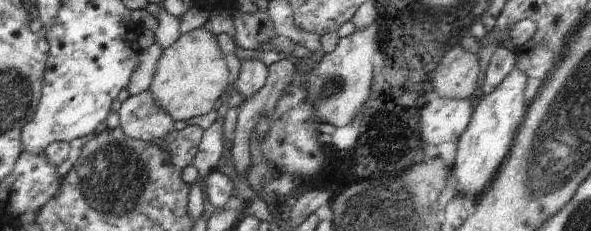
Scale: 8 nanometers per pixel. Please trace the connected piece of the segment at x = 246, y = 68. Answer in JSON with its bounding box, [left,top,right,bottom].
[231,59,269,101]

